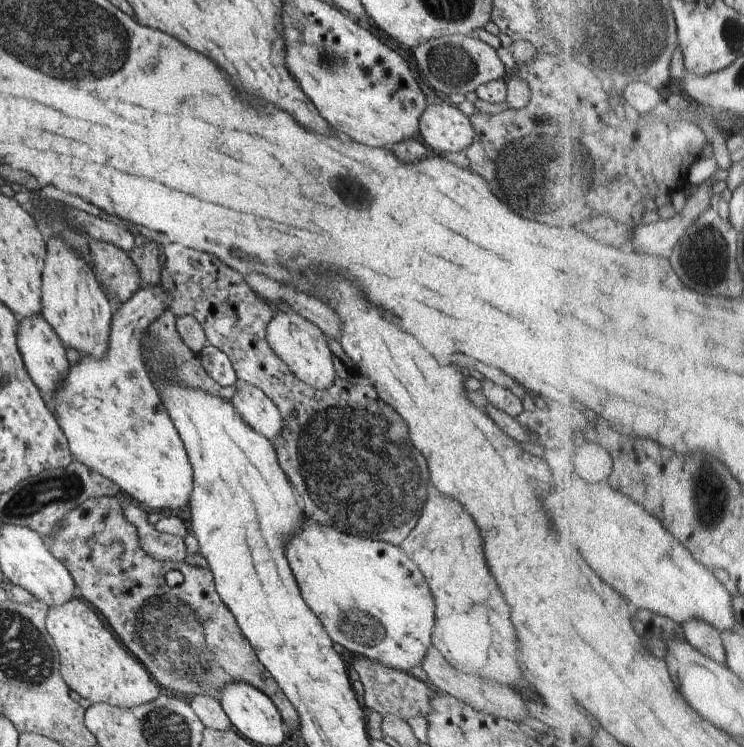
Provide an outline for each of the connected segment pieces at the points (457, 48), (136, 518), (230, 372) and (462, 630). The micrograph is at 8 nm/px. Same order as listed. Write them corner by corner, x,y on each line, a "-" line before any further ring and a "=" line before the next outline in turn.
472,36
438,37
420,44
413,51
420,74
426,78
426,82
434,91
437,90
449,96
453,93
466,95
468,92
475,92
481,85
503,80
506,74
506,68
497,56
496,50
=
132,503
123,510
124,519
134,526
143,552
158,561
184,561
187,556
185,541
180,536
158,532
147,519
149,514
=
208,344
197,354
197,361
200,362
206,374
223,389
238,382
230,359
218,348
=
430,484
426,508
409,535
399,548
409,553
435,599
432,645
452,667
464,673
490,679
498,685
516,686
522,678
516,660
516,632
510,622
508,604
486,566
482,540
470,514
458,502
438,496

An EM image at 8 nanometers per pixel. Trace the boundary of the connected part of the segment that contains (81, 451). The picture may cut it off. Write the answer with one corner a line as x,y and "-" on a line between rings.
146,285
140,288
128,301
125,301
118,306
113,307
114,312
111,317
111,332
109,335
109,348
104,357
96,359
84,355
75,366
70,366
68,375
65,377
63,384
59,387
55,398
52,400
52,414
56,417
57,424
65,435
67,444
71,454
76,456
77,460
88,466
92,471
104,476
104,479
115,483
122,492
132,497
133,502
142,503
144,508
150,510
178,510
188,504
192,490
193,490
193,471
187,458
183,443
180,441
178,432
173,426
171,419
168,417
166,408
163,402
160,401
159,394
153,388
151,378
148,377
147,369
145,368
144,358
142,356
142,336
146,336
147,327
156,319
159,318
165,311
169,311
169,306
173,298
168,291
160,285

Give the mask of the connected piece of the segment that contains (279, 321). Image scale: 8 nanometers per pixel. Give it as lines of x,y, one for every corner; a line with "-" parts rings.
295,311
276,314
268,324
267,342
274,353
291,369
301,382
313,388
328,388
337,378
333,366
333,353
329,350
326,334

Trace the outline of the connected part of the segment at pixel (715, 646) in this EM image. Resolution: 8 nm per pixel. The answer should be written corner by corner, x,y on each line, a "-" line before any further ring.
693,619
683,626
687,640
702,650
706,655
728,665
728,652
723,638
723,631
714,627
710,622
701,619

